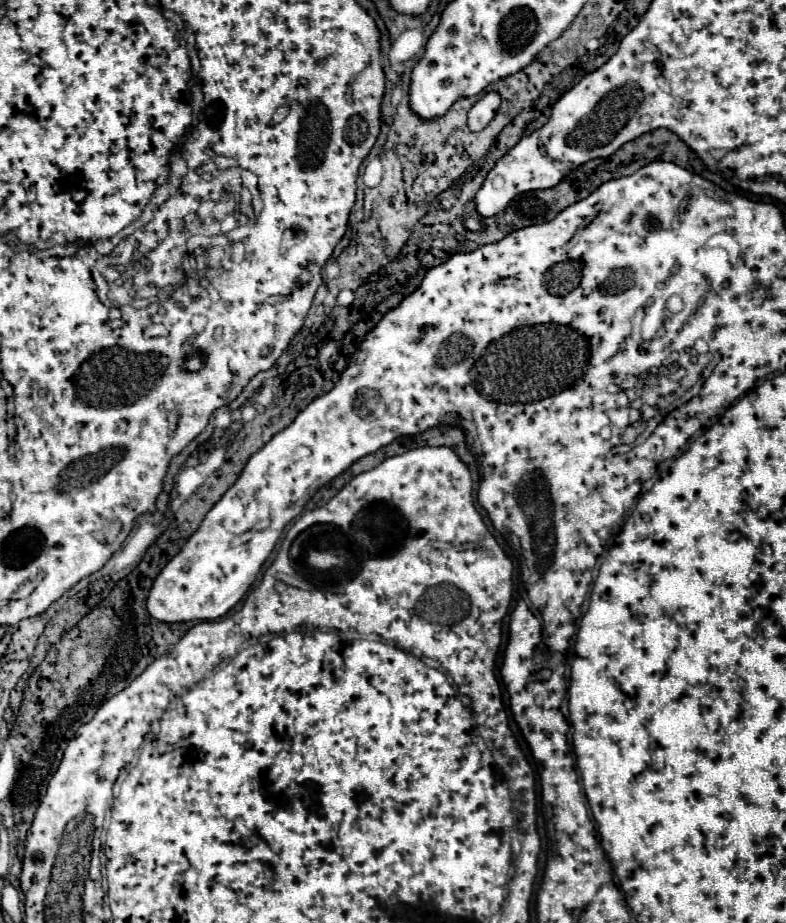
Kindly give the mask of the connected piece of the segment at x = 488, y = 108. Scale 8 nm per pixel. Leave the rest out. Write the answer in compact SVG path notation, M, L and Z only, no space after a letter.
M487 92L481 100L477 100L473 104L473 108L469 110L469 122L467 122L467 126L471 128L471 132L483 130L493 120L499 104L501 104L499 92Z

